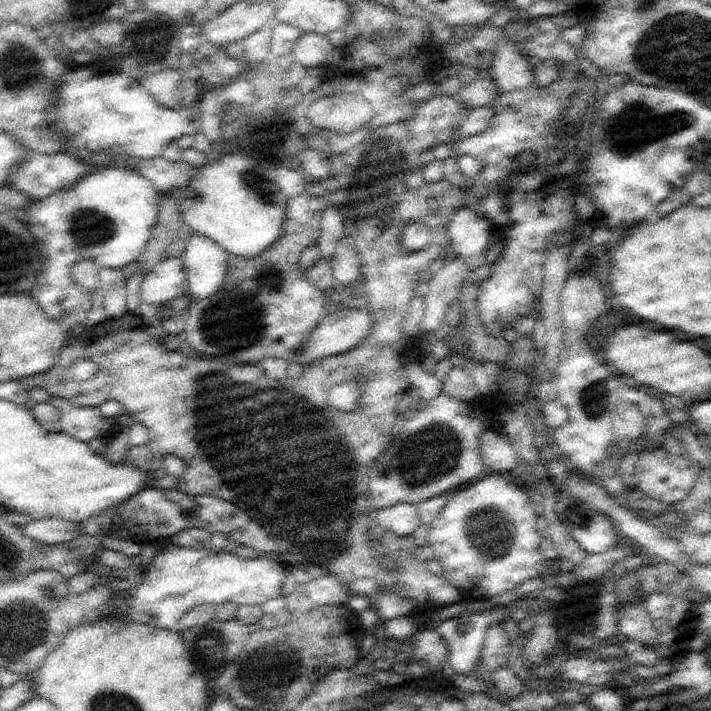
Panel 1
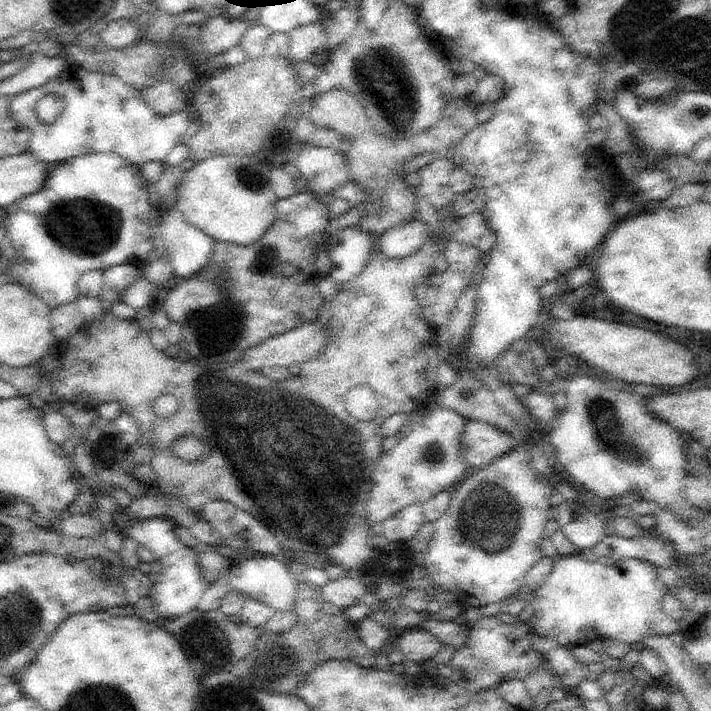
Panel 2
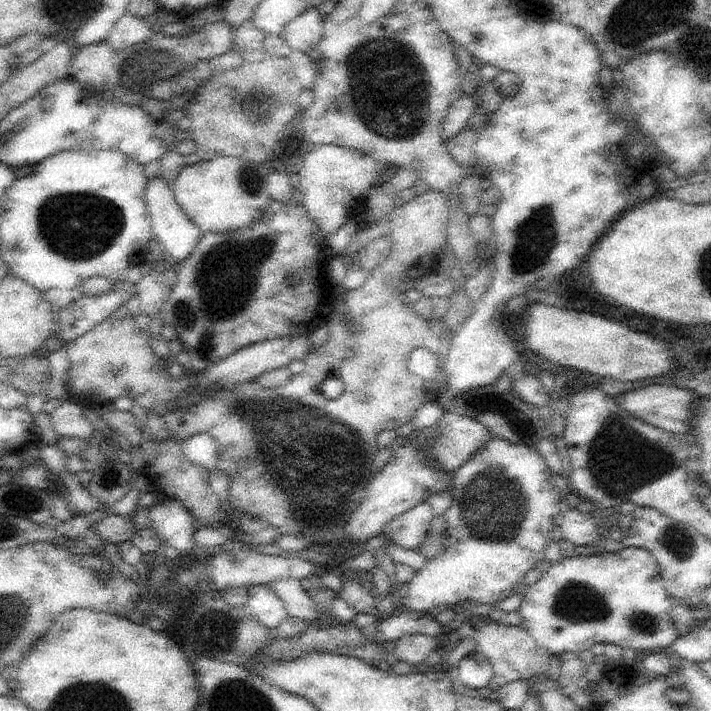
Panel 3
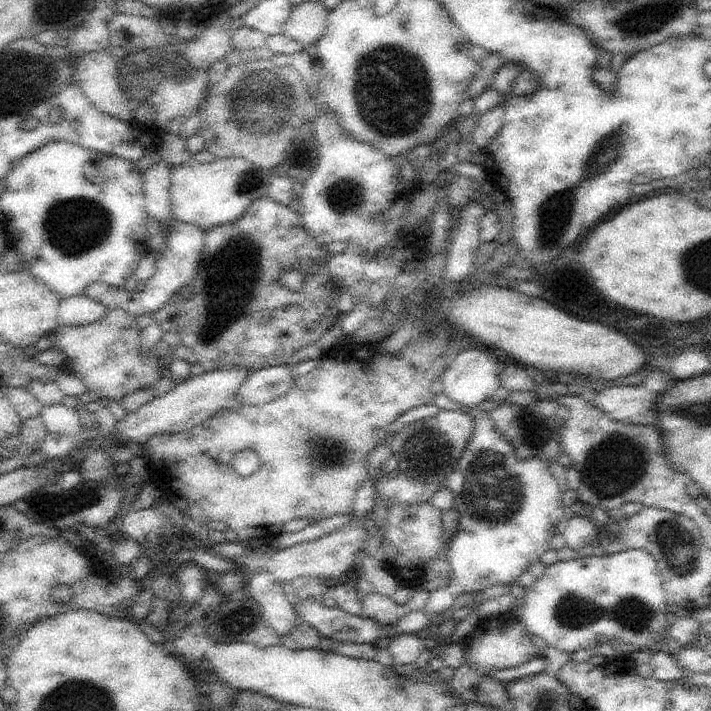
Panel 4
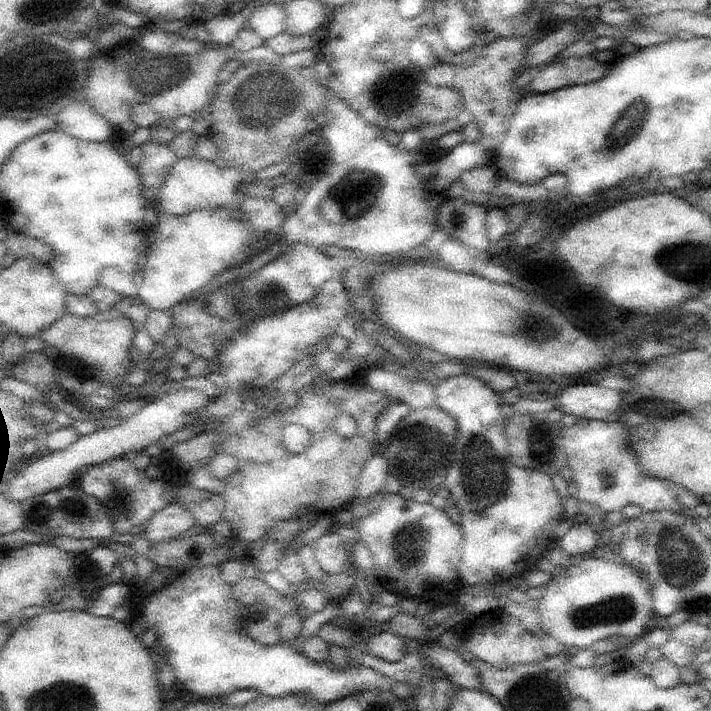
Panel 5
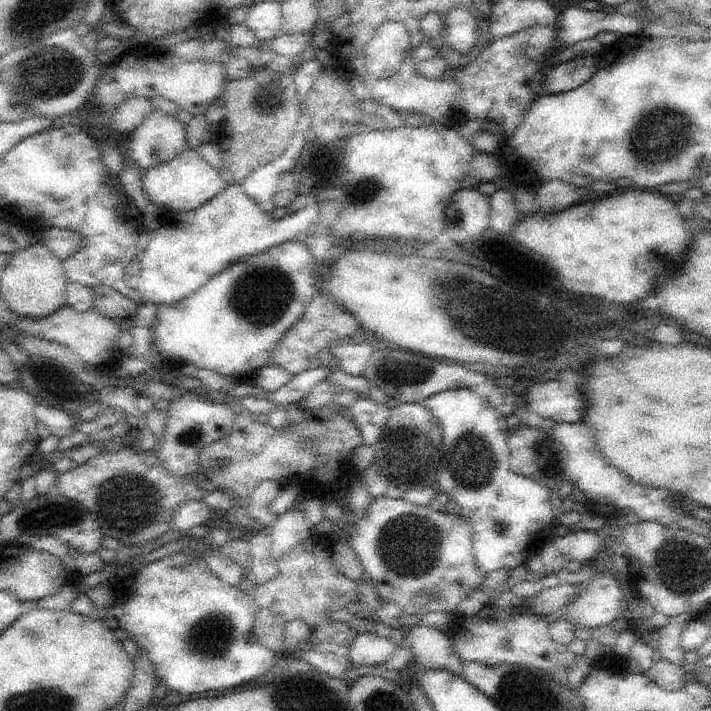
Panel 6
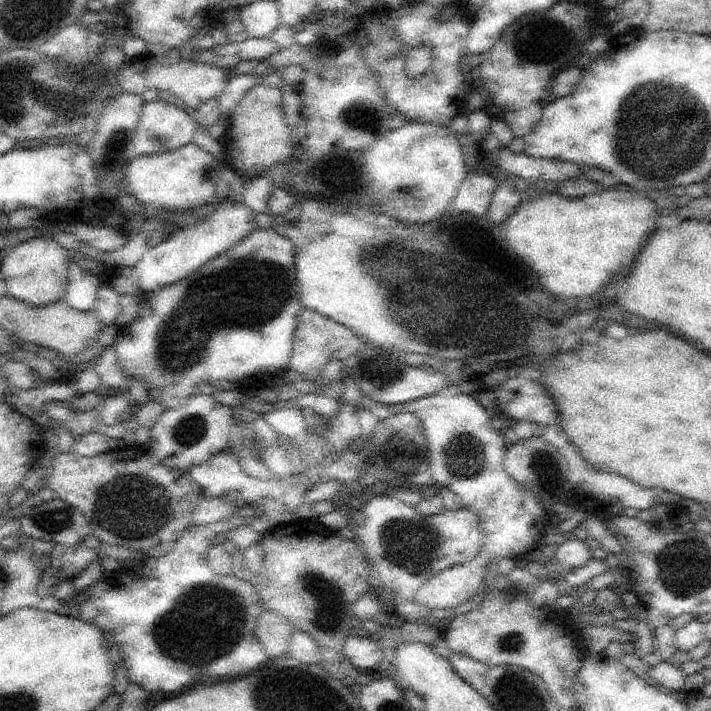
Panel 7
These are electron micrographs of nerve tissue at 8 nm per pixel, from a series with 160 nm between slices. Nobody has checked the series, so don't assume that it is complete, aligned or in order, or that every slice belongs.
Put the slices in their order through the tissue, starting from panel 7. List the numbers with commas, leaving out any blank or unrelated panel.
7, 6, 5, 4, 3, 2, 1

